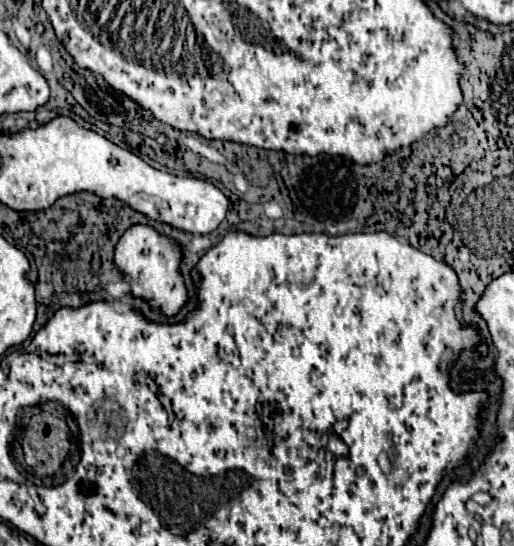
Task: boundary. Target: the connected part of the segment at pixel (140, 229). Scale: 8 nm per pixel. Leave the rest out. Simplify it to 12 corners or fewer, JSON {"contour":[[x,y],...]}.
{"contour":[[133,224],[113,260],[129,292],[171,318],[189,302],[183,250]]}

